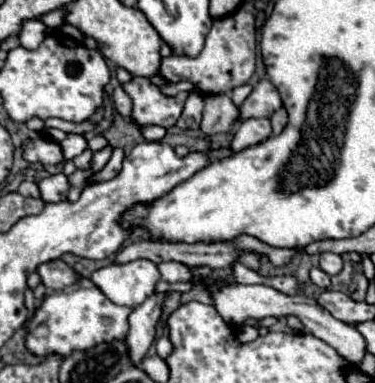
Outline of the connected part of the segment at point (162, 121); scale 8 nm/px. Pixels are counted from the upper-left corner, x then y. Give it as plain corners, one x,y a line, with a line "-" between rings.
134,77
130,83
124,83
122,87
134,101
132,119
142,127
146,127
146,125
172,127
182,113
184,99
188,97
188,93
178,93
176,97
166,97
146,77

